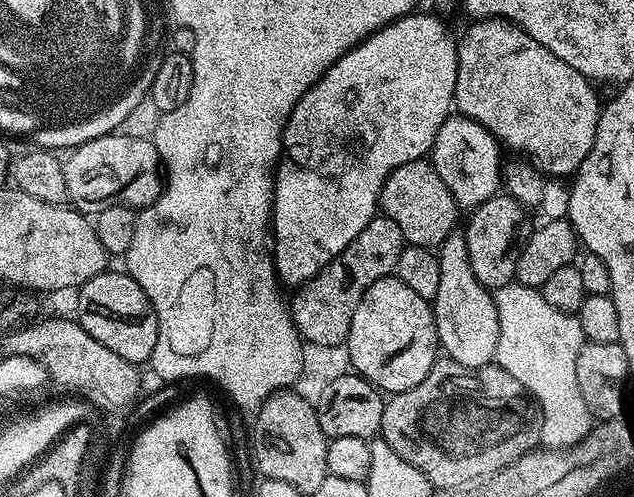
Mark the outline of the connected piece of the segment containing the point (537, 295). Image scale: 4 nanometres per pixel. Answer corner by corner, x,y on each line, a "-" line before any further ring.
517,281
494,288
493,296
497,309
497,324
500,326
494,362
501,369
505,369
509,377
517,377
517,381
521,381
521,385
537,404
537,411
541,416
539,437
542,446
562,448
581,442
593,426
593,416
588,413
577,389
577,353
585,342
578,318
561,309
553,309
553,305
545,301
542,290
526,287

